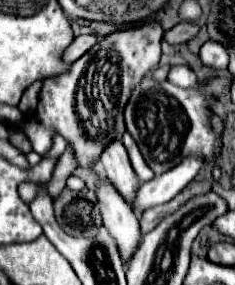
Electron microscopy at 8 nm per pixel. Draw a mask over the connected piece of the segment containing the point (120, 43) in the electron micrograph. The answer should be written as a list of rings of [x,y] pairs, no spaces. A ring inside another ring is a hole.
[[[156,21],[128,31],[110,33],[102,37],[90,51],[86,51],[82,59],[74,61],[68,71],[44,79],[36,111],[28,113],[20,123],[20,129],[28,135],[34,151],[46,155],[46,151],[50,151],[52,147],[52,135],[60,133],[74,147],[76,159],[82,167],[88,167],[92,159],[98,159],[100,151],[106,147],[104,143],[120,137],[118,125],[122,125],[124,135],[126,127],[122,113],[128,103],[130,91],[142,81],[146,73],[158,67],[162,35],[164,31]]]

